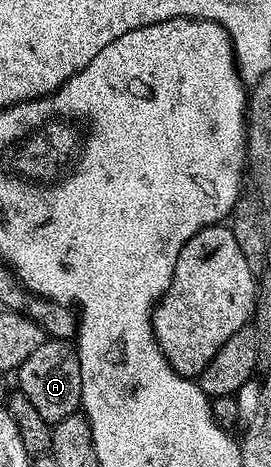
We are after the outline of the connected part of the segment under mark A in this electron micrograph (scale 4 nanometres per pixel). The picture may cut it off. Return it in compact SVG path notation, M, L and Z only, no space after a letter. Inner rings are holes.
M45 338L38 346L38 350L34 350L30 358L20 363L18 375L20 375L18 390L26 394L26 398L30 398L31 404L37 408L38 414L42 414L48 425L56 425L68 415L78 412L81 386L80 363L75 347L69 341Z

